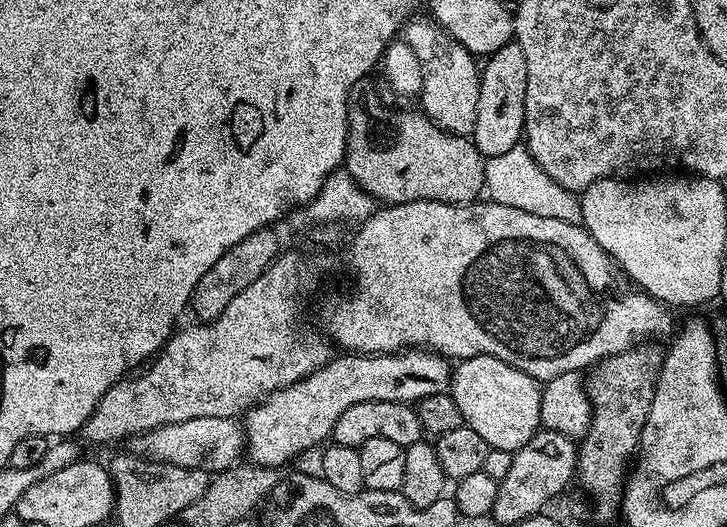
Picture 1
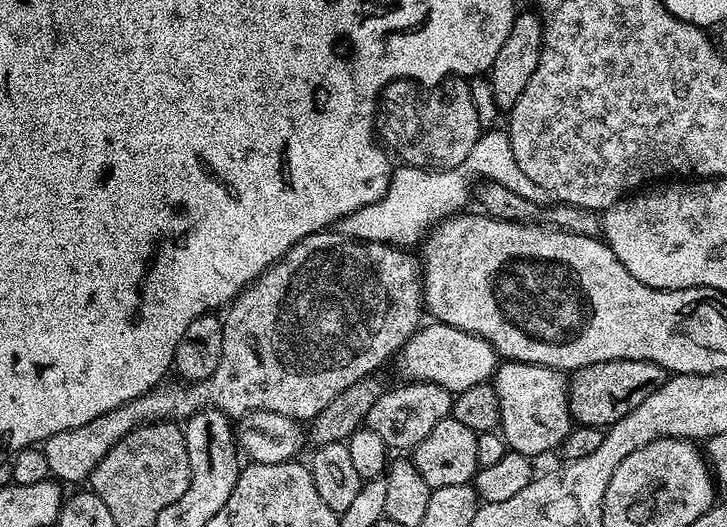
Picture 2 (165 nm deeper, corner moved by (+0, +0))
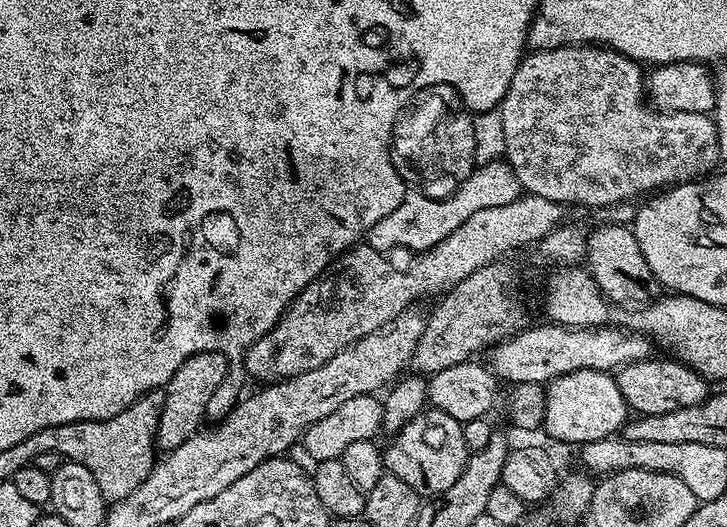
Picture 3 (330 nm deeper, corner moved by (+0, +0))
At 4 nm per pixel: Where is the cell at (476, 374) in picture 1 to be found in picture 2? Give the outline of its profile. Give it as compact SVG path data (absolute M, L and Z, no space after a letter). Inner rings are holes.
M509 360L497 367L494 387L500 407L500 426L504 440L511 451L529 458L537 458L543 452L552 452L563 445L574 427L568 405L569 377L559 368L547 368L541 364L523 364Z

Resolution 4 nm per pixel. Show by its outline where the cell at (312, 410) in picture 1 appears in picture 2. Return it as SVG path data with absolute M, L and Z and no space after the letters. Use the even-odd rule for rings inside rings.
M428 322L417 328L415 334L400 347L394 357L395 364L401 381L434 382L455 394L470 390L470 386L489 383L496 375L498 357L486 338L458 330L454 326Z

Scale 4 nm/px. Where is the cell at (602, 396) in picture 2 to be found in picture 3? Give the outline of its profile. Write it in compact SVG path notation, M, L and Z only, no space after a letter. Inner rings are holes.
M649 358L639 360L619 369L615 373L618 390L622 390L622 398L626 398L629 409L641 416L650 414L670 414L672 410L682 410L686 406L698 406L710 395L709 381L698 375L688 365L675 358L656 360Z

